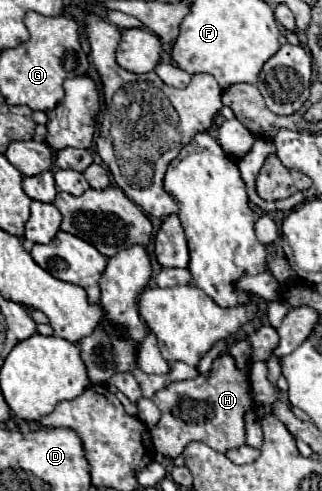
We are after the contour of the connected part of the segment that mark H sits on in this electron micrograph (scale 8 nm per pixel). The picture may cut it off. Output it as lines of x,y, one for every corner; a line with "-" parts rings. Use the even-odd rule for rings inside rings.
229,353
219,354
213,360
207,376
197,376
193,380
169,384
165,390
153,396
153,402
161,410
161,420
157,428
151,430
153,446
157,452
169,458
177,458
183,448
193,442
205,442
217,452
227,452
245,444
245,414
255,408
249,394
249,368
239,368

